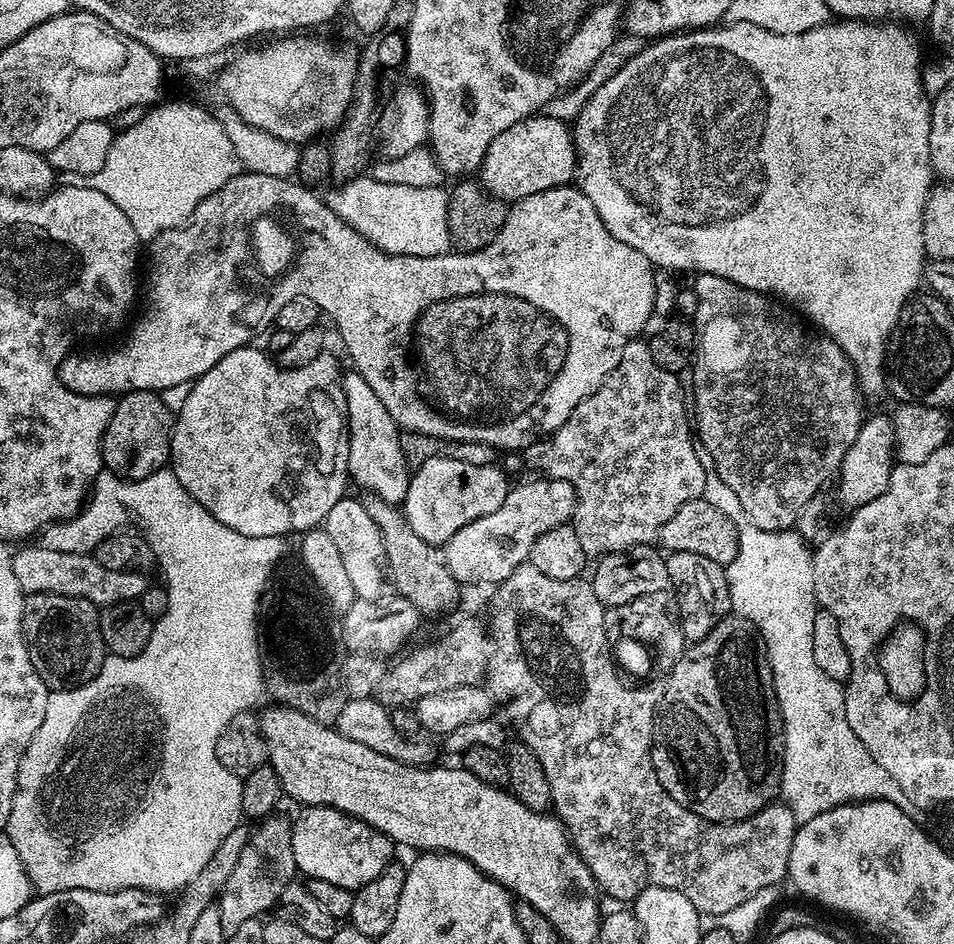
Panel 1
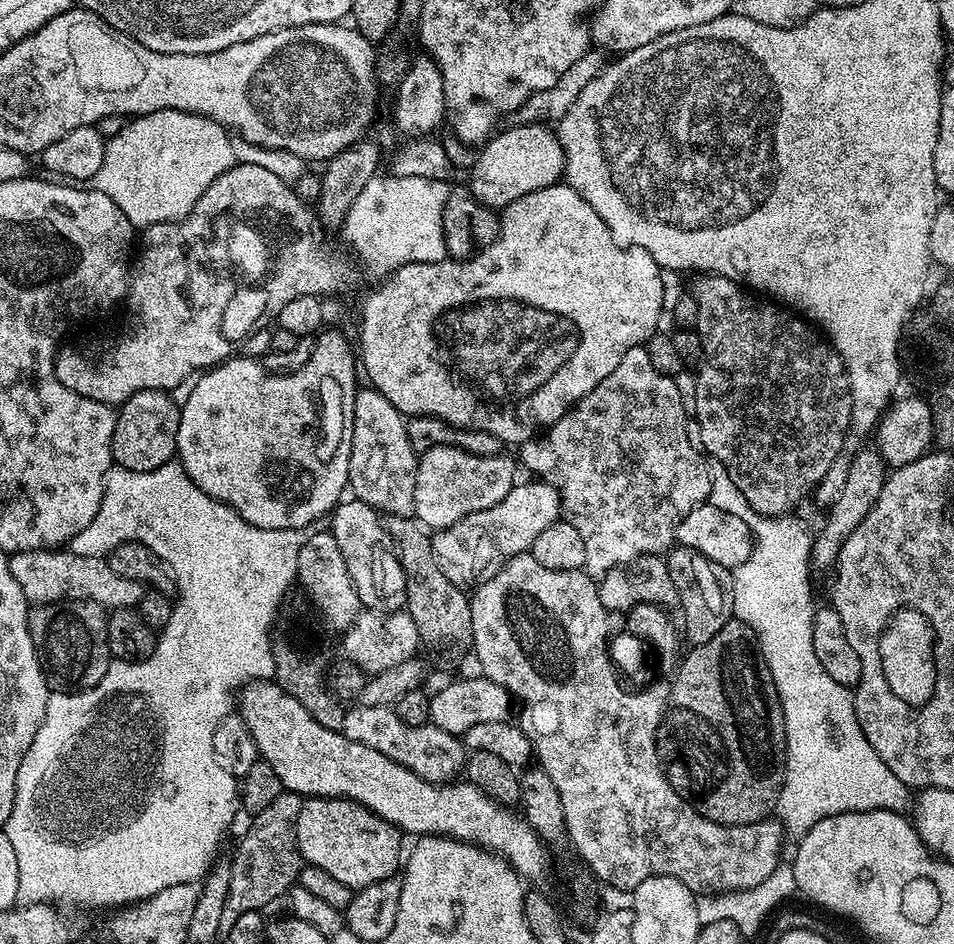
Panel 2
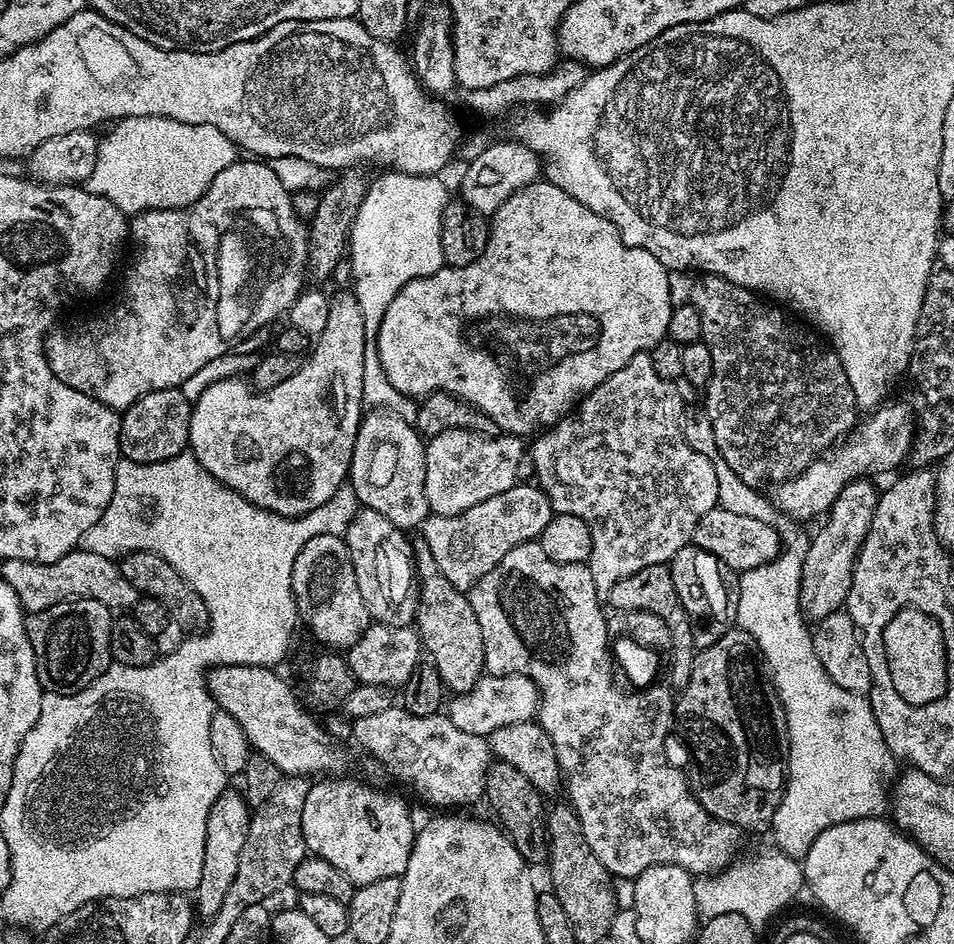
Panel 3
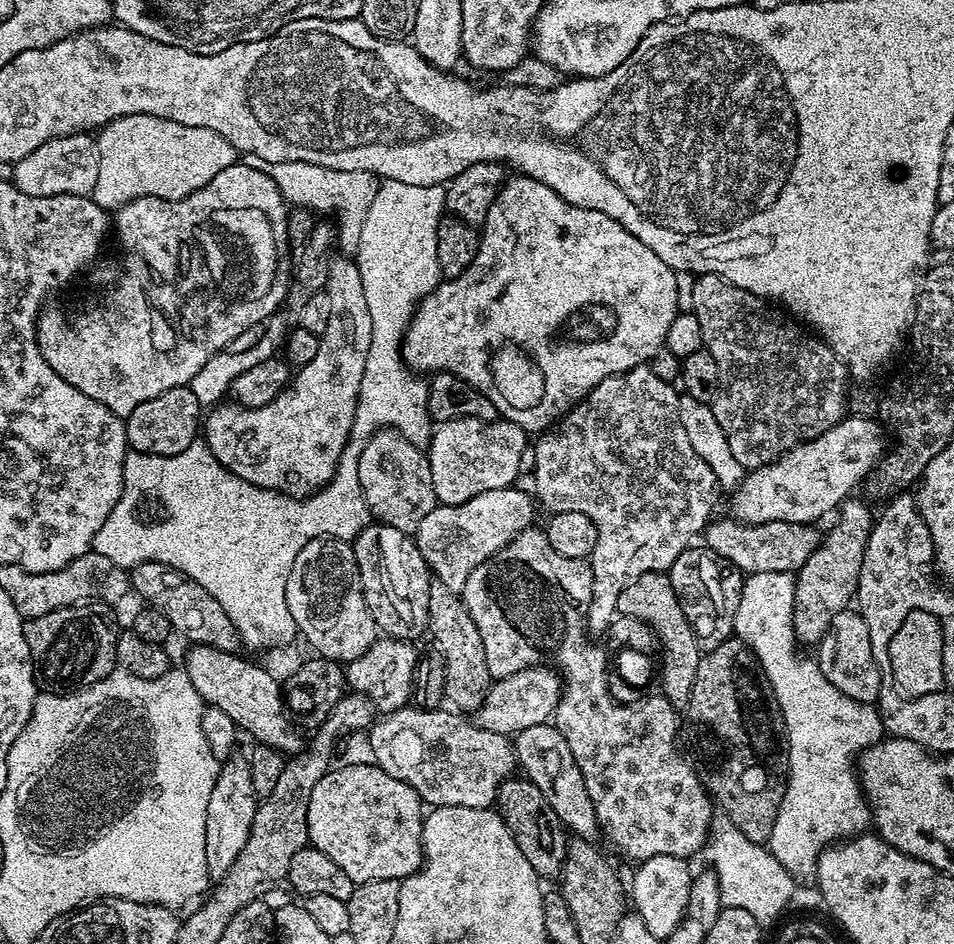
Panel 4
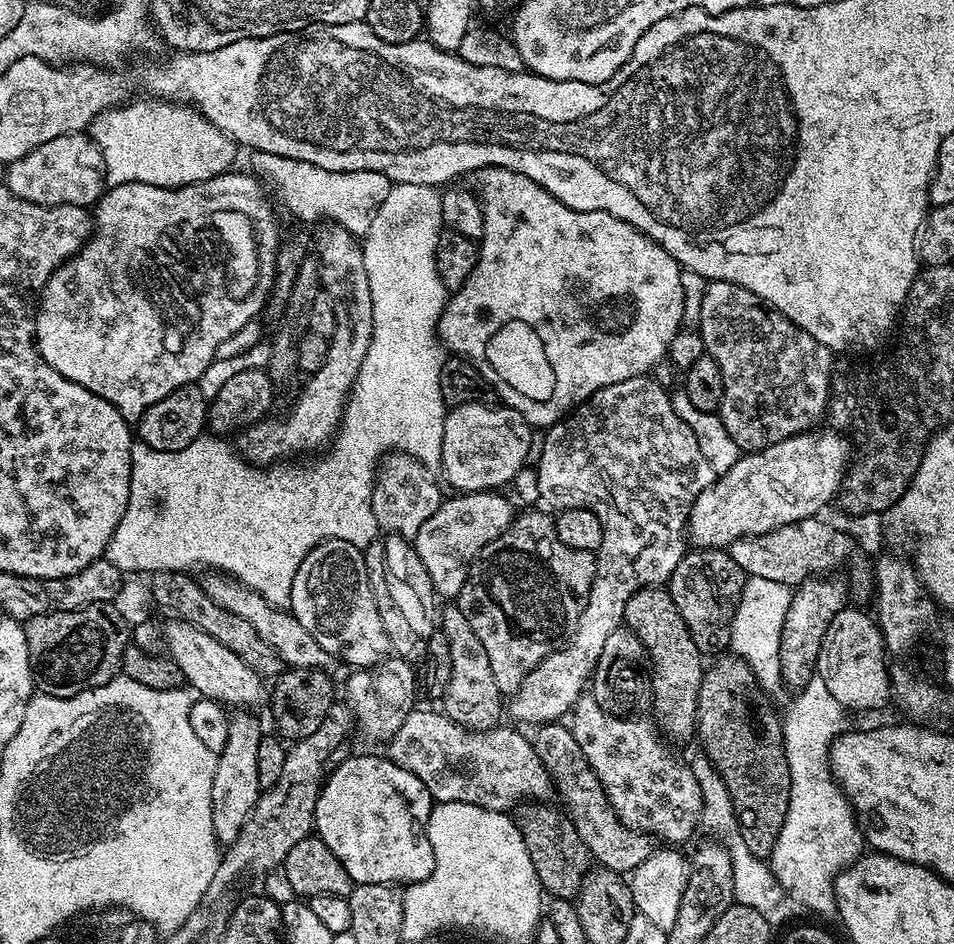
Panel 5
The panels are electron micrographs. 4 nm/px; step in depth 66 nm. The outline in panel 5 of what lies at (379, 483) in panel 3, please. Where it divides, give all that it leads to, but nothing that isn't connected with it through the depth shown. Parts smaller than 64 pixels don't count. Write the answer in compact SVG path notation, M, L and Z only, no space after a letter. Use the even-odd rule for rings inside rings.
M405 452L389 455L379 465L372 485L372 509L377 525L385 533L405 538L414 538L442 503L440 488L436 485L433 471Z

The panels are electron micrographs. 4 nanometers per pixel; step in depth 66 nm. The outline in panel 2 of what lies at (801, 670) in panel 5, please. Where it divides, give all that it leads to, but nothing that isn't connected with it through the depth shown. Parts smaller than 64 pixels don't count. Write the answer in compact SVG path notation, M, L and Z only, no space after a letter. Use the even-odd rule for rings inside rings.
M875 447L864 448L852 460L852 465L848 468L848 477L844 480L844 485L840 488L840 493L836 496L836 501L832 504L832 509L828 512L828 517L824 520L824 529L815 533L812 541L812 567L831 569L835 565L838 554L850 534L862 526L862 520L878 502L878 494L882 494L882 486L886 479L886 465L883 456Z

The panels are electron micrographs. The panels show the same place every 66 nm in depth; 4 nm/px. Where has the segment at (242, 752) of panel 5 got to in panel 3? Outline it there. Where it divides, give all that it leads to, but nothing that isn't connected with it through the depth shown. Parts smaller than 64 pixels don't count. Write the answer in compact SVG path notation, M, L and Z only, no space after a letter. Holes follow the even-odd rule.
M225 790L214 802L206 824L202 874L198 878L198 886L194 889L194 912L197 917L207 918L218 914L218 910L222 906L222 898L226 898L226 890L230 890L230 886L234 882L234 874L238 874L242 846L246 846L248 837L249 819L250 809L244 800L243 791Z

